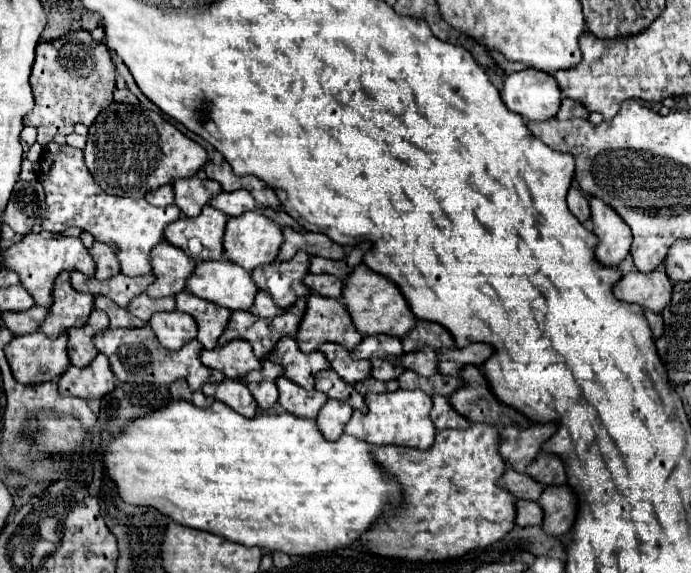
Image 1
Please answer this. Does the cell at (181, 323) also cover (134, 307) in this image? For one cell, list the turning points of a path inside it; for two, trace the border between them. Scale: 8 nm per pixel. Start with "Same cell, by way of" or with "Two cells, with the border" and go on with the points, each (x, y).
Two cells, with the border (148, 324), (148, 321), (152, 318), (152, 315), (154, 313), (170, 312), (176, 310)

